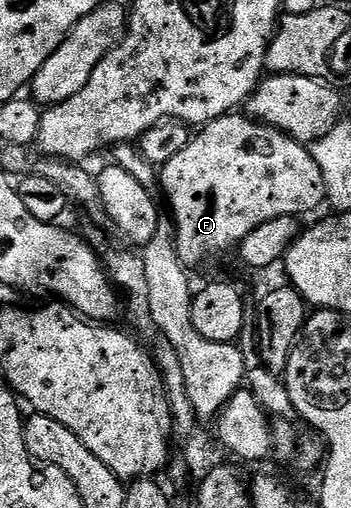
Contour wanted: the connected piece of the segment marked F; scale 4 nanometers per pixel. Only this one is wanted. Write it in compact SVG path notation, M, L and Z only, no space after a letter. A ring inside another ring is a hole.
M230 113L204 124L201 131L192 136L186 148L176 157L171 157L159 171L159 187L165 190L173 225L177 229L177 255L186 268L193 269L196 263L221 255L228 247L236 248L251 232L259 229L275 217L296 215L304 217L308 211L326 202L323 173L315 165L312 150L298 143L275 127L257 122L245 113Z

